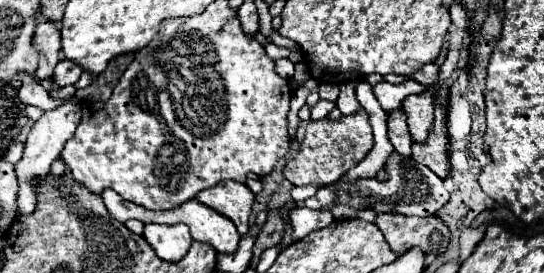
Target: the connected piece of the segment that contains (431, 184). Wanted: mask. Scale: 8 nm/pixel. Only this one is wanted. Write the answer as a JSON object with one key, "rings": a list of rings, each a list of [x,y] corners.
{"rings":[[[392,151],[388,161],[384,163],[384,171],[388,179],[380,181],[378,177],[362,177],[356,181],[336,181],[338,189],[332,189],[332,185],[318,187],[318,193],[304,201],[304,207],[308,209],[330,209],[330,213],[336,219],[348,219],[356,217],[364,209],[372,209],[376,213],[400,213],[400,215],[418,215],[418,217],[430,217],[434,215],[446,201],[448,191],[428,167],[416,163],[410,157],[400,155],[398,151]]]}

